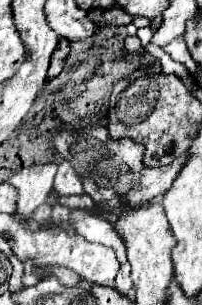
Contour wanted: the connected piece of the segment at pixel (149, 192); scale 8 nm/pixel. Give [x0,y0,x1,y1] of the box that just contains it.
[127,156,183,206]

